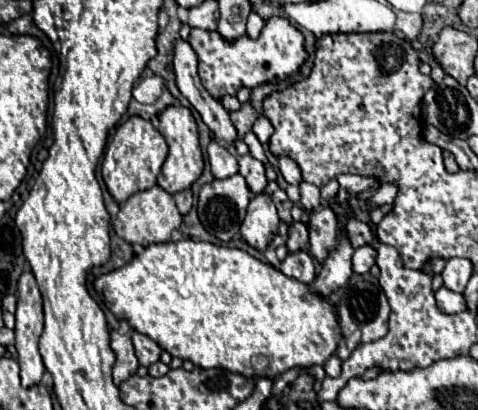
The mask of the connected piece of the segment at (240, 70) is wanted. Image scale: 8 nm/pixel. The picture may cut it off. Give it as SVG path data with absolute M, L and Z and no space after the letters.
M273 17L265 23L259 39L249 39L247 35L239 37L235 43L225 43L217 31L191 29L189 37L191 47L199 57L199 77L203 87L215 97L235 95L239 87L253 89L265 81L281 81L299 71L299 65L307 59L303 47L303 35L281 17Z

